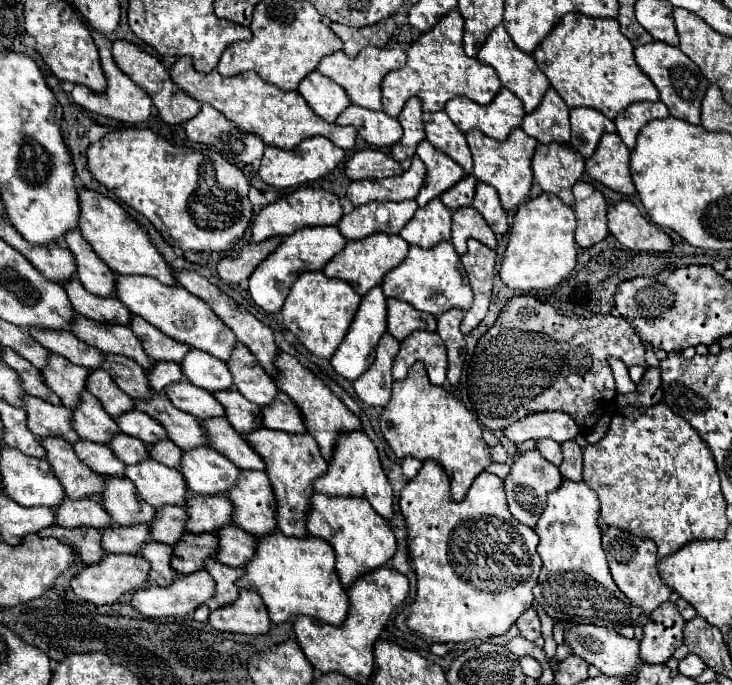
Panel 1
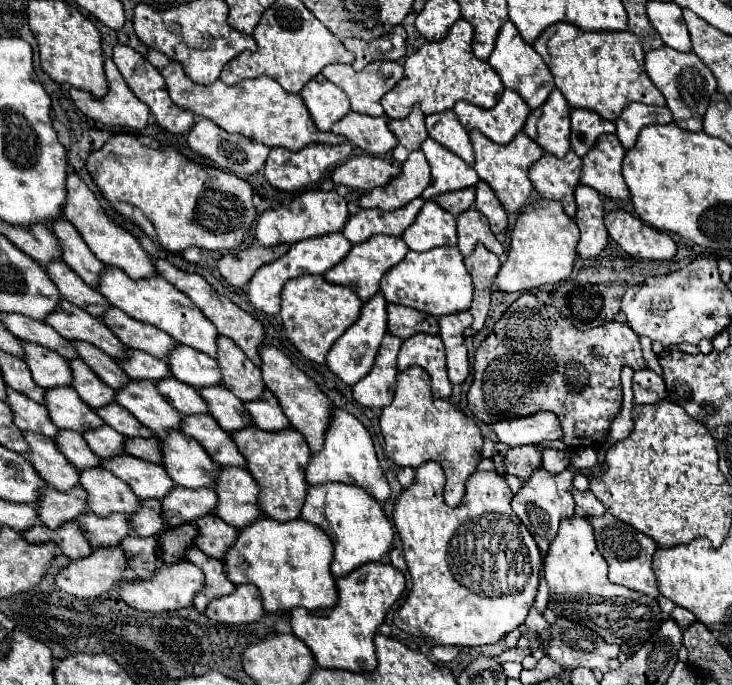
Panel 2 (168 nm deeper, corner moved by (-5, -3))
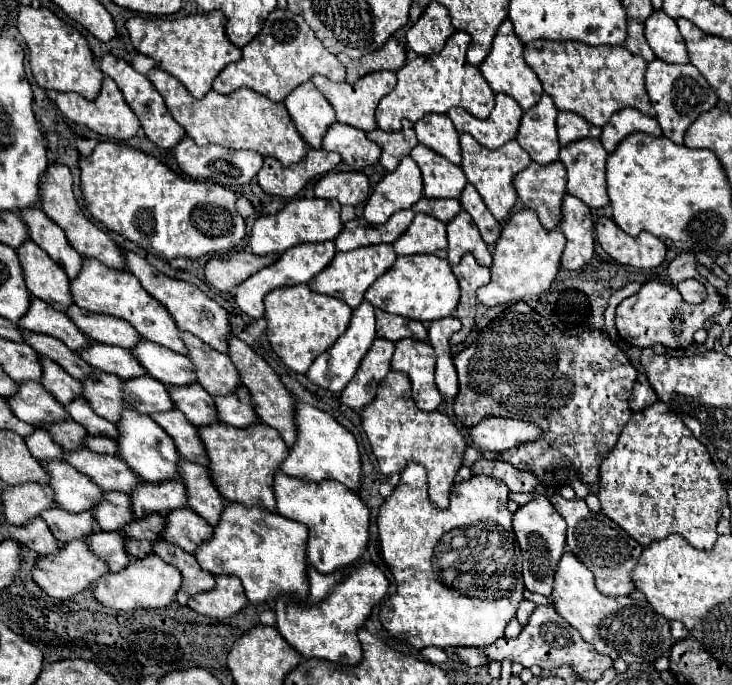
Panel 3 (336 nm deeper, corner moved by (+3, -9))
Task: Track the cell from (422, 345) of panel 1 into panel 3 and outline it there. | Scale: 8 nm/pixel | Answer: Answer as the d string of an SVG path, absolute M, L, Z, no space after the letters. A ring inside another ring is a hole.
M401 339L395 343L391 369L401 371L411 379L411 395L421 411L435 411L443 401L435 387L435 353L425 341Z

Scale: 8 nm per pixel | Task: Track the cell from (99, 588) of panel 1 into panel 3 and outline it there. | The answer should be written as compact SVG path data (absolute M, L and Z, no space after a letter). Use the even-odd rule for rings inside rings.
M73 539L69 543L61 543L61 551L57 551L57 555L39 555L31 575L33 575L33 581L47 595L53 595L55 599L67 599L69 595L89 589L107 571L109 571L109 567L105 561L95 557L81 539Z

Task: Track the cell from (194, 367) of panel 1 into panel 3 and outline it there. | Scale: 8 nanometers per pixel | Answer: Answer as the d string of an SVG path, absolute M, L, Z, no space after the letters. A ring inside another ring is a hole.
M141 339L131 349L131 353L135 355L135 359L139 359L141 367L145 367L147 375L155 377L167 387L195 383L193 365L185 355L179 355L165 347L157 347L145 339Z

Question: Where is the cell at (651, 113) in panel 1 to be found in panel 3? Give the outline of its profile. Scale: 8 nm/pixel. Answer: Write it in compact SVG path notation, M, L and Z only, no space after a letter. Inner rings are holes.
M625 107L621 111L617 111L609 123L603 127L603 133L601 133L601 143L605 147L607 153L615 151L615 147L631 133L649 133L649 135L655 135L655 137L661 137L661 127L659 123L649 117L649 115L643 115L641 111L633 109L633 107Z

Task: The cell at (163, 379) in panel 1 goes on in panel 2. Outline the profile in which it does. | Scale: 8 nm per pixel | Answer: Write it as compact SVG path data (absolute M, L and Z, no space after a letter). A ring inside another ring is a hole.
M129 351L127 359L119 361L119 365L131 379L149 379L157 383L171 375L169 365L165 361L159 361L157 357L151 357L143 351Z

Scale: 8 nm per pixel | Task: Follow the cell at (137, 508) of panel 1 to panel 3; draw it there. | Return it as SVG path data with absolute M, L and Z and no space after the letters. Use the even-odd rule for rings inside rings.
M41 461L49 475L49 487L53 487L55 503L71 513L91 511L101 499L103 491L83 473L75 471L67 461Z

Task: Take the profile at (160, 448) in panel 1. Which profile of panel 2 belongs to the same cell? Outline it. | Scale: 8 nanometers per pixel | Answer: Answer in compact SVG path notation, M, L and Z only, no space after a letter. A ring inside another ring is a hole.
M157 437L127 439L125 451L129 451L133 457L139 457L139 459L145 459L145 461L151 461L151 463L163 463L161 443L159 443Z

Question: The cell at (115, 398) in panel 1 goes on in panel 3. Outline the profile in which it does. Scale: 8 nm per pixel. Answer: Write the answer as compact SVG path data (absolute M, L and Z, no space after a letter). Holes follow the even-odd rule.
M39 357L39 363L41 363L41 369L43 369L43 385L45 385L45 389L61 405L71 403L77 395L81 395L81 383L77 379L73 379L67 371L57 367L57 363L53 363L47 357Z

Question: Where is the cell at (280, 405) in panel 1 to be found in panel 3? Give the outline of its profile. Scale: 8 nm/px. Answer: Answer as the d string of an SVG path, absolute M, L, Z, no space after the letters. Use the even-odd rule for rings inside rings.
M239 385L231 395L227 397L213 397L217 407L217 417L221 423L233 425L233 427L247 427L251 423L257 423L257 415L251 405L251 397L247 387Z

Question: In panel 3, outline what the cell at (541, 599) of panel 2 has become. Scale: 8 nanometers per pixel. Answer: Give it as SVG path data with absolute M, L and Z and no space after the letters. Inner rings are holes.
M537 495L527 505L519 507L513 513L513 531L517 543L523 553L523 579L525 587L533 593L541 593L549 597L553 593L553 575L557 571L557 563L565 553L565 519L553 509L547 497Z

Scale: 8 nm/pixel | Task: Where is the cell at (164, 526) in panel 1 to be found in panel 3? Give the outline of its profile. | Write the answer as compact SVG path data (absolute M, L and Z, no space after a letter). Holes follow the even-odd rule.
M117 491L105 493L105 499L93 509L93 517L103 531L121 531L123 525L133 521L129 495L121 495Z

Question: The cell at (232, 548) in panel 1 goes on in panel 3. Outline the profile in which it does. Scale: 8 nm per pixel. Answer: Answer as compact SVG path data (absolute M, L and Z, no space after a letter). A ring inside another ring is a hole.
M187 507L185 511L173 511L173 515L165 517L165 531L161 531L161 537L179 545L187 553L193 553L199 543L211 537L211 533L213 527Z

